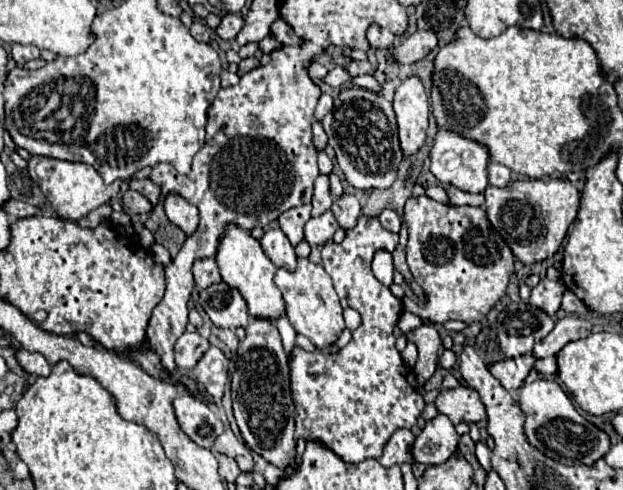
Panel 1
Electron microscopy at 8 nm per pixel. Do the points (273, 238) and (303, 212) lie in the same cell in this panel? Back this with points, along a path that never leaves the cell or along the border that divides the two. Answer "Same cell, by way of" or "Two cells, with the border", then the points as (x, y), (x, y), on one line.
Two cells, with the border (279, 227), (281, 227), (281, 230), (283, 230), (283, 232), (287, 235), (287, 238), (291, 241), (291, 244), (294, 247)

